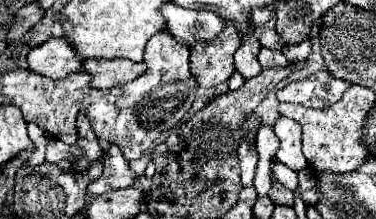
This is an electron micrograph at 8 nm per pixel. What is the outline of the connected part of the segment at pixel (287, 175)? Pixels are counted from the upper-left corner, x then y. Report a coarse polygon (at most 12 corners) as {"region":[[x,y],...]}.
{"region":[[274,159],[274,175],[290,191],[298,189],[298,173]]}

